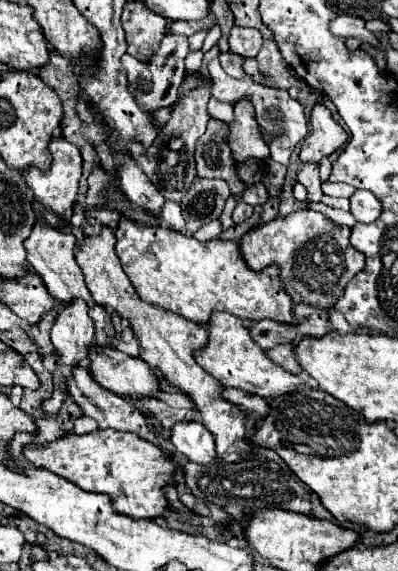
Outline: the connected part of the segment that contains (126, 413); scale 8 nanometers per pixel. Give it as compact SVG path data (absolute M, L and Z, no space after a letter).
M76 365L76 367L72 369L72 375L68 377L68 393L70 393L72 399L78 403L78 407L82 409L82 413L84 413L86 417L92 417L92 419L98 423L100 429L110 427L110 429L118 429L118 431L132 431L132 433L136 433L136 435L142 437L142 439L148 439L148 441L152 441L152 443L158 443L158 441L156 441L156 435L150 433L148 427L146 427L146 425L148 425L148 419L146 419L128 399L118 397L116 393L100 387L100 385L92 379L92 375L90 375L86 369L82 369L80 365Z

